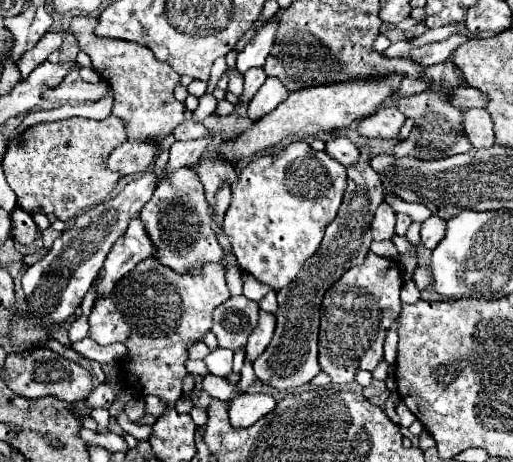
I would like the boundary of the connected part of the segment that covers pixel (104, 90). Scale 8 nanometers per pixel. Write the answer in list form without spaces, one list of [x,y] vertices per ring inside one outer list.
[[[77,63],[73,71],[61,81],[61,85],[49,89],[49,93],[43,93],[43,97],[49,101],[99,101],[111,91],[111,85],[105,81],[99,81],[95,85],[81,81],[80,69],[81,66]]]

